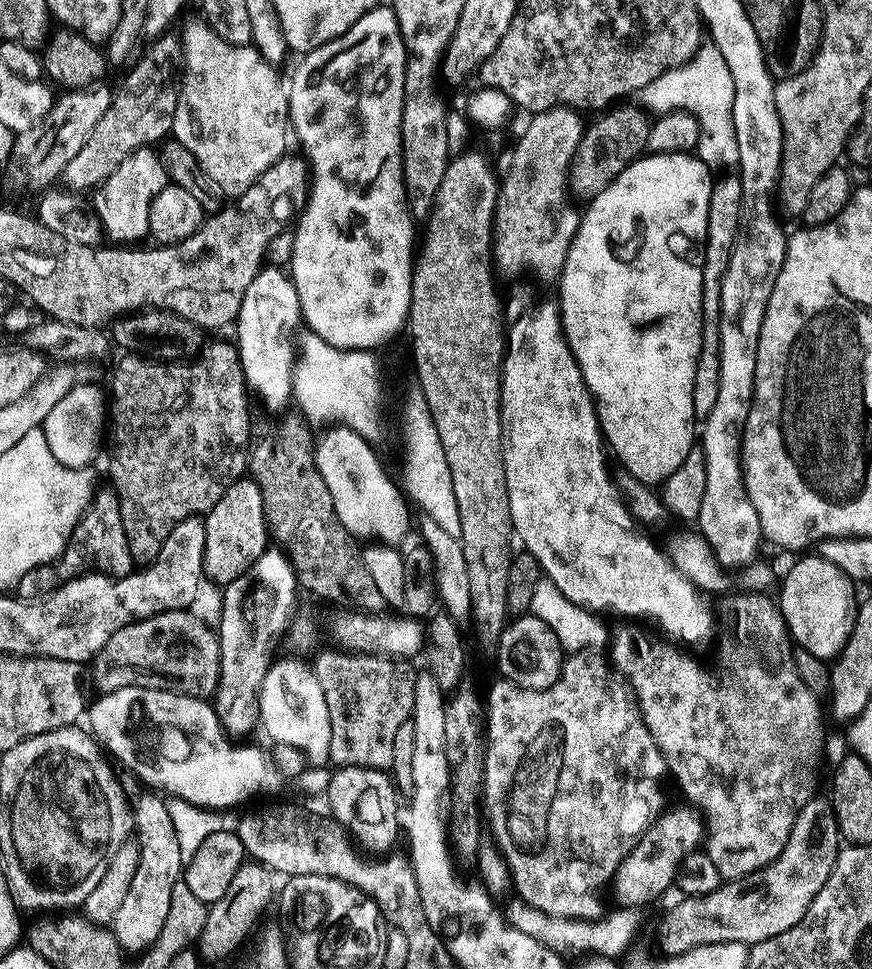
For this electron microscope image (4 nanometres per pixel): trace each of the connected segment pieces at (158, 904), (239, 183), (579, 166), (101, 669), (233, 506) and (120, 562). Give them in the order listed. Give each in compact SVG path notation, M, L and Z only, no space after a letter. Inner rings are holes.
M156 794L140 796L134 810L134 847L137 854L137 869L130 881L130 888L122 906L114 914L110 931L125 953L143 953L162 932L162 922L170 912L174 886L182 876L180 845L168 813L168 805ZM136 840L136 841L135 841Z
M196 24L182 32L184 75L171 135L190 152L198 167L212 183L217 184L220 191L229 192L232 198L236 198L256 184L275 160L285 155L287 148L284 147L288 144L290 132L288 98L285 89L272 81L272 72L260 61L258 53L222 46L216 35L204 24Z
M612 106L603 114L597 115L600 117L585 130L584 137L576 144L576 154L570 165L570 178L573 187L578 187L585 198L597 196L602 190L606 190L606 186L610 186L610 182L618 174L622 174L622 170L626 170L634 160L645 155L650 127L649 113L640 106L620 107L624 106Z
M189 609L159 612L148 619L139 620L118 630L112 635L110 642L106 642L106 646L96 655L91 665L92 676L100 687L99 691L107 693L138 686L146 689L168 690L190 698L211 699L215 695L220 676L219 637L194 613L195 611Z
M252 478L235 480L222 494L222 498L218 498L218 502L207 509L203 521L206 530L204 576L219 586L227 586L247 576L252 571L253 562L263 554L270 542L260 485Z
M97 487L92 493L88 508L81 514L79 522L70 534L64 553L54 564L64 568L64 581L75 580L85 574L99 574L113 577L116 572L125 572L128 576L134 570L134 561L130 554L130 546L126 538L126 530L122 526L122 510L111 487ZM84 528L92 528L92 532L84 532Z

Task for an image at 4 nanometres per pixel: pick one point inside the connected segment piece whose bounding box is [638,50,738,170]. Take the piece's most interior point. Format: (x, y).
(703, 86)

